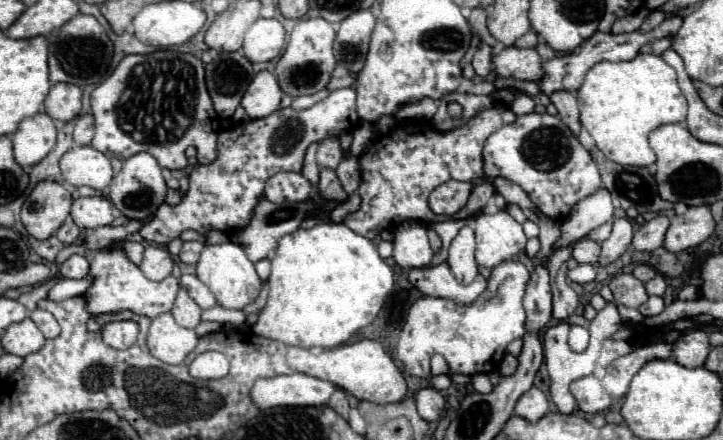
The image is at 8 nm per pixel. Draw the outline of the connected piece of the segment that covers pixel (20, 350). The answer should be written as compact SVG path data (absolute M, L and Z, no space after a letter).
M30 318L10 324L2 336L4 350L10 354L16 354L16 356L22 356L22 358L32 352L38 352L38 348L42 348L44 342L46 342L46 338L42 336L38 326Z

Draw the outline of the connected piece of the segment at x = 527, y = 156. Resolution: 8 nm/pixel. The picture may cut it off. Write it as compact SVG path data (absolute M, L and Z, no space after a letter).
M536 112L518 116L516 122L502 126L488 136L484 144L484 174L502 176L518 184L536 208L554 220L564 220L578 200L590 196L590 192L596 192L602 186L600 172L590 152L578 142L566 124L562 124L558 116Z

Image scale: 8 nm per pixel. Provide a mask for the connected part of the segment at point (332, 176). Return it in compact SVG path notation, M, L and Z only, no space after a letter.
M322 170L320 172L320 186L318 188L320 188L322 198L326 198L326 200L338 200L338 202L348 200L348 194L338 184L338 176L334 170Z

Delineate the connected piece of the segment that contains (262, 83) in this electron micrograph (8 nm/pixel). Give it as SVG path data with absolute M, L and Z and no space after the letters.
M262 70L250 82L242 98L242 108L248 112L250 118L264 118L278 110L280 100L282 100L282 90L278 86L276 76L268 70Z

